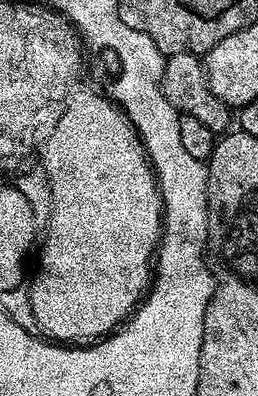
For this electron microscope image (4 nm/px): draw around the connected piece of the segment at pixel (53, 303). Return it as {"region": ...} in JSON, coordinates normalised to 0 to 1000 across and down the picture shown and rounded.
{"region":[[[322,242],[322,247],[287,247],[271,263],[275,270],[252,283],[252,293],[229,298],[225,316],[209,316],[209,336],[194,336],[186,364],[171,371],[163,429],[194,457],[202,538],[178,566],[186,586],[174,593],[167,586],[163,611],[147,624],[155,687],[128,705],[120,697],[116,722],[105,732],[151,833],[190,859],[229,861],[248,871],[310,871],[329,861],[372,861],[446,838],[523,788],[535,768],[562,753],[581,725],[581,697],[597,684],[597,646],[609,641],[628,591],[628,505],[620,467],[605,457],[605,437],[589,414],[574,409],[574,384],[558,379],[543,338],[527,333],[519,313],[450,268],[446,258],[372,250],[368,242]]]}

